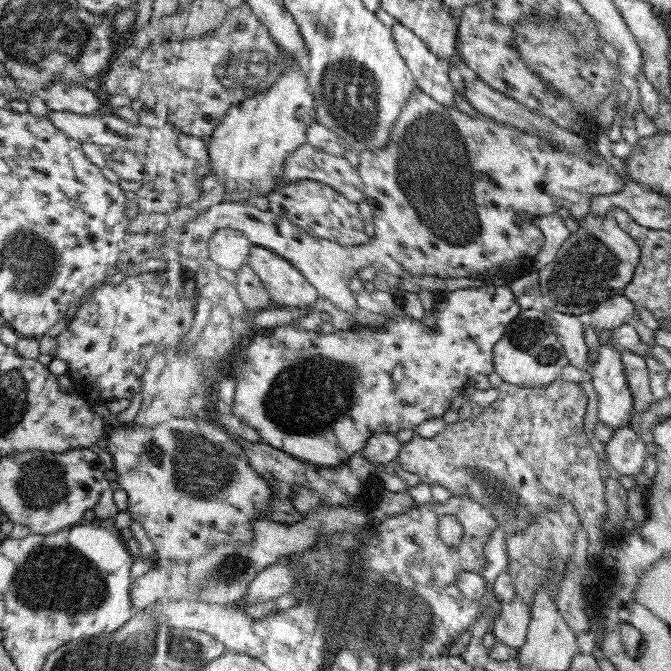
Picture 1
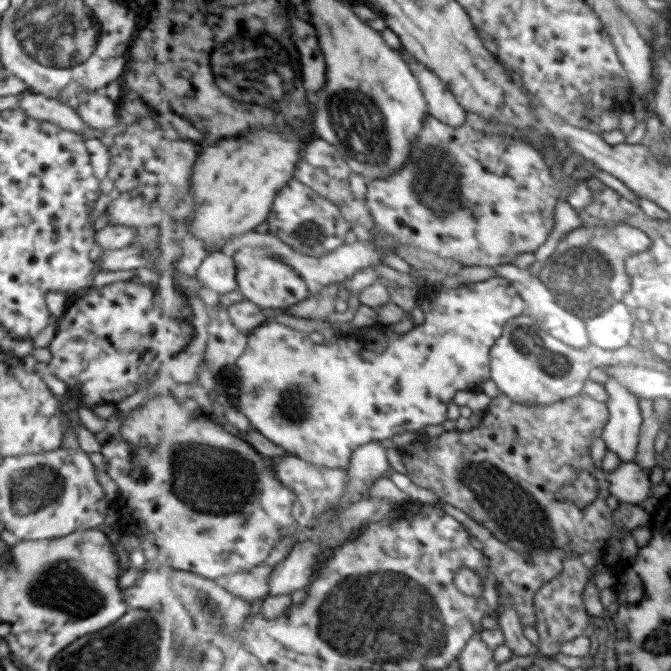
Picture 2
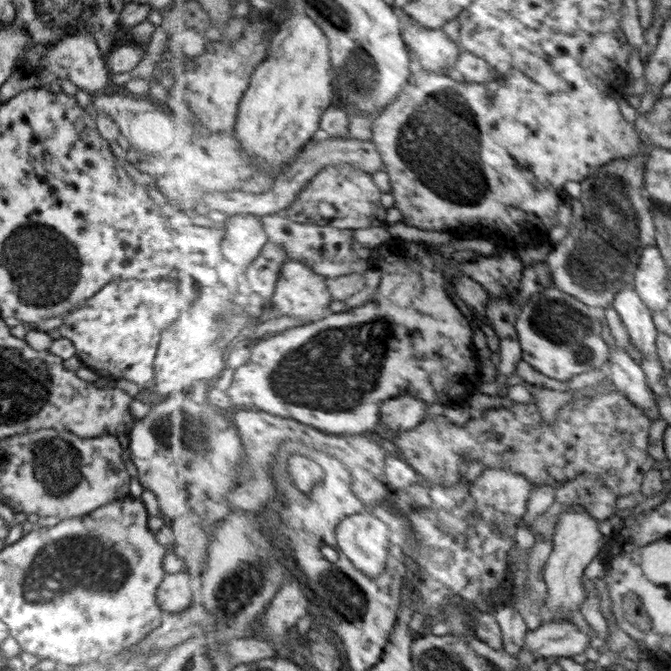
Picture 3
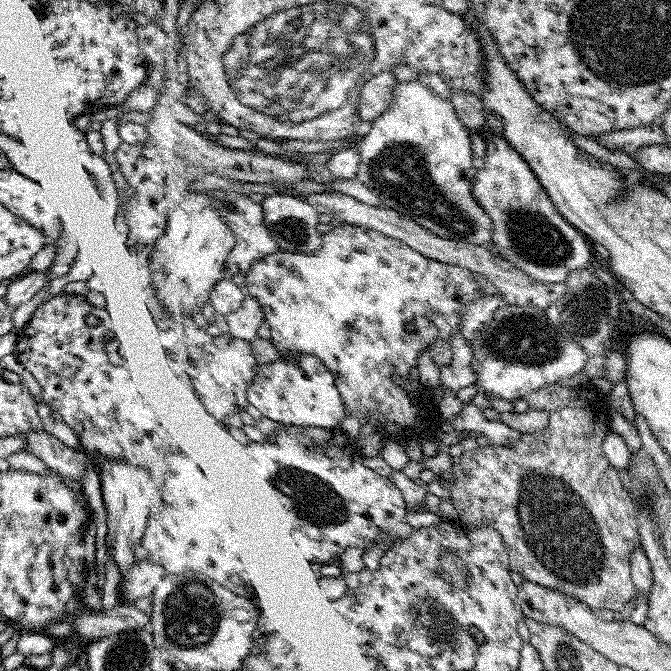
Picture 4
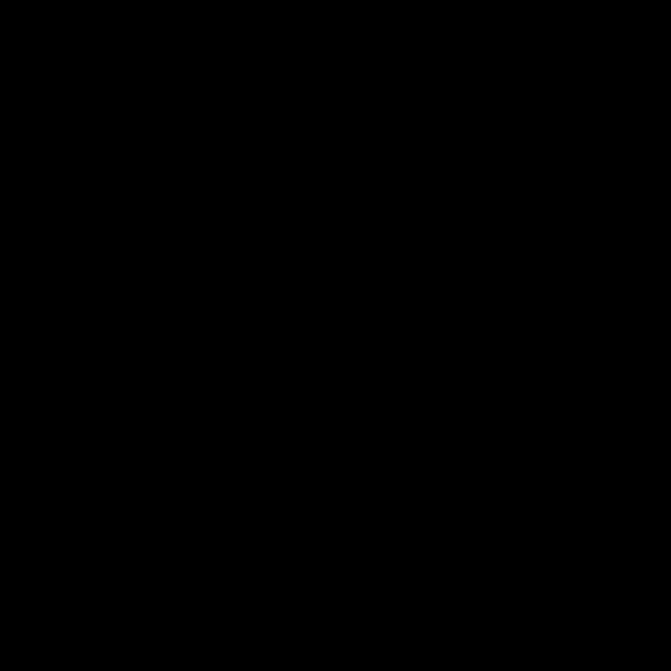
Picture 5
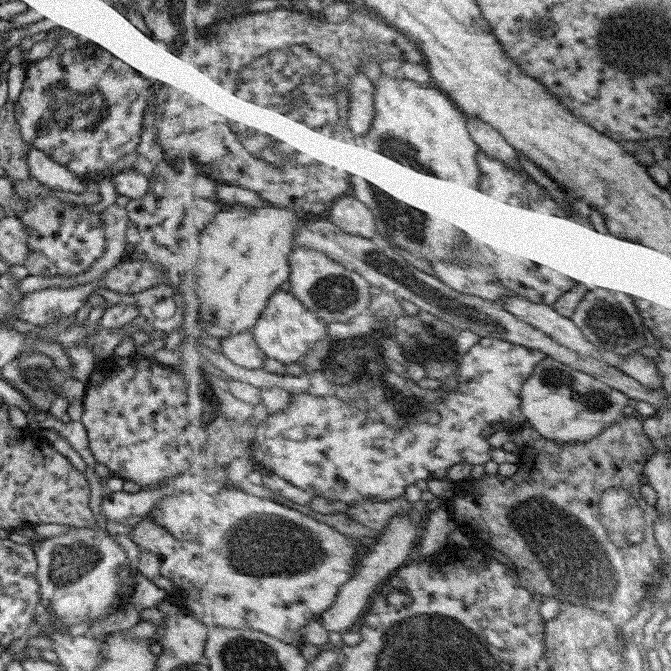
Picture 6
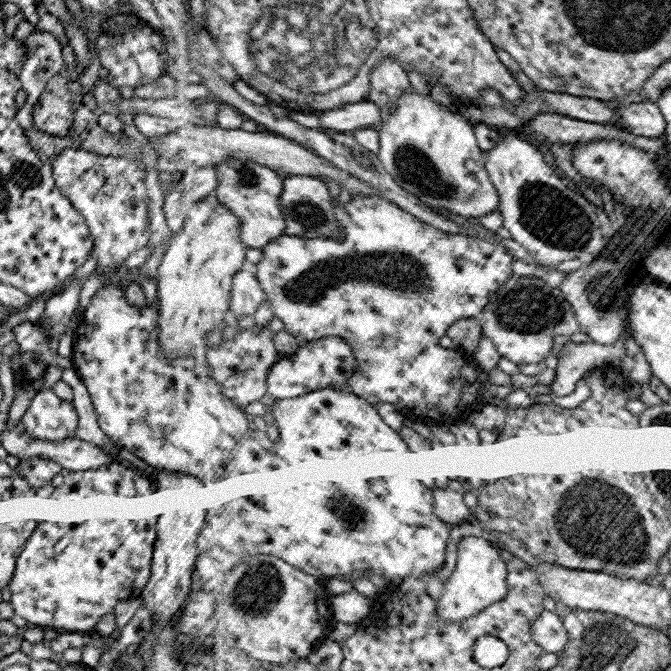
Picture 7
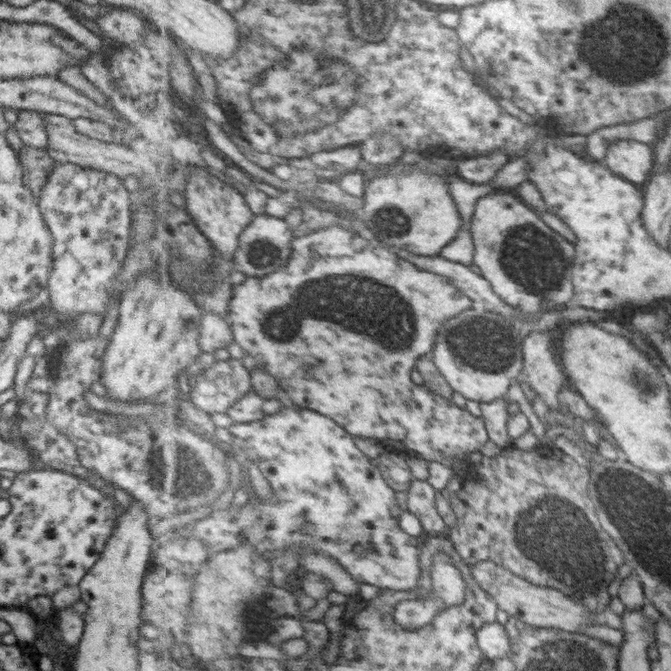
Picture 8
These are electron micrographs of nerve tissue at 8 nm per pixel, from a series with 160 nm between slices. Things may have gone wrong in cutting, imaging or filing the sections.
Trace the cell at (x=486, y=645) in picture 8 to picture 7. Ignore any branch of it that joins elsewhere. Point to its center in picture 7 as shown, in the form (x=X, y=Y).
(x=550, y=634)

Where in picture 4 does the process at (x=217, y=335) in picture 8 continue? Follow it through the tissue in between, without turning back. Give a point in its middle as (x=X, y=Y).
(x=228, y=298)

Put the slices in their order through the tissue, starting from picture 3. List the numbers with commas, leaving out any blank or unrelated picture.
3, 1, 2, 6, 4, 7, 8

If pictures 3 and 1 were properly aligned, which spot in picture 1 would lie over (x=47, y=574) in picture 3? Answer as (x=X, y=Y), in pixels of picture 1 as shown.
(x=28, y=575)

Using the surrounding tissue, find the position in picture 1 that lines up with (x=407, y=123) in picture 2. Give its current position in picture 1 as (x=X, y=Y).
(x=403, y=112)

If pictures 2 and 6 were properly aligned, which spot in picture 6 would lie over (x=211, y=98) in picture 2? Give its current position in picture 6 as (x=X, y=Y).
(x=233, y=153)

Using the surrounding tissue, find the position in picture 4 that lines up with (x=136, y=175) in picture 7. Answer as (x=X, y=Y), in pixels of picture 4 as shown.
(x=123, y=185)

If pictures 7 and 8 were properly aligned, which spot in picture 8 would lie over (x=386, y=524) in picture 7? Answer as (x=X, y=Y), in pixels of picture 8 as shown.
(x=351, y=527)

